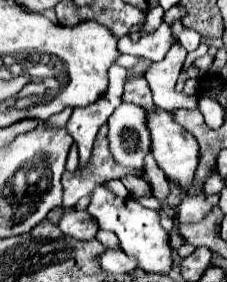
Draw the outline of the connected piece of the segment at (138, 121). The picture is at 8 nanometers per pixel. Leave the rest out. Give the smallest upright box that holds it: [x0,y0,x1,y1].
[107,103,151,173]

